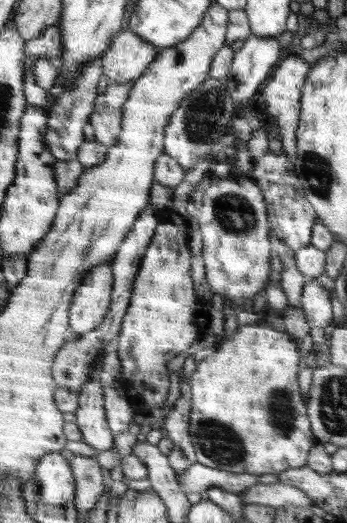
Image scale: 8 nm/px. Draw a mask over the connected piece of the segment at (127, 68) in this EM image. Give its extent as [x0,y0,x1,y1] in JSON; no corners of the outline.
[102,30,158,84]

